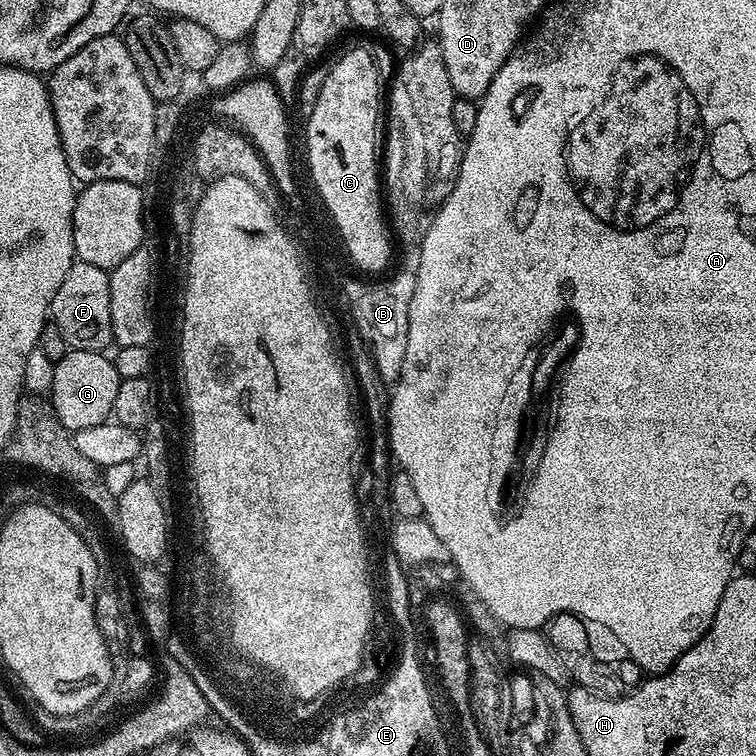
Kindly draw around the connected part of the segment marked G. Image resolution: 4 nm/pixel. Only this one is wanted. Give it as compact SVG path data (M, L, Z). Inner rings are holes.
M71 349L55 363L54 381L48 396L53 412L69 433L103 424L111 417L121 379L115 363L106 357L101 352Z

